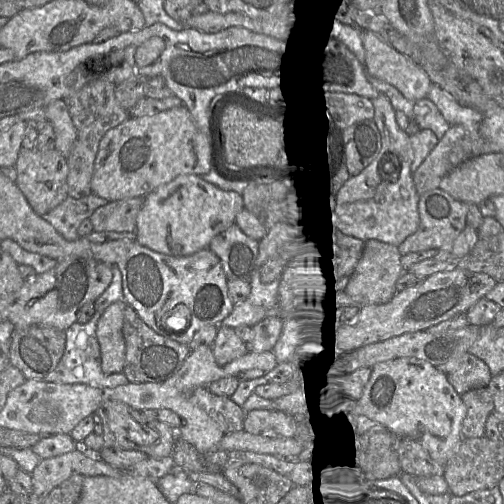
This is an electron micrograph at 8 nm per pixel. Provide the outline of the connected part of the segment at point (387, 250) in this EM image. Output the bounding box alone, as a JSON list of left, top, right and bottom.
[349,240,403,304]

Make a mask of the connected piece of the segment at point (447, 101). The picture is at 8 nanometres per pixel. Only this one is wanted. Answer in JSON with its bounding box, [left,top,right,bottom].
[427,84,482,125]

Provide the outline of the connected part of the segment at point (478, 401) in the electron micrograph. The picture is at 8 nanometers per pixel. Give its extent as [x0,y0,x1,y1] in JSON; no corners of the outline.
[461,387,494,438]

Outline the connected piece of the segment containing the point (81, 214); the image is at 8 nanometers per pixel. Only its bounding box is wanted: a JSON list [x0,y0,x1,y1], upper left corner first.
[41,193,108,241]

